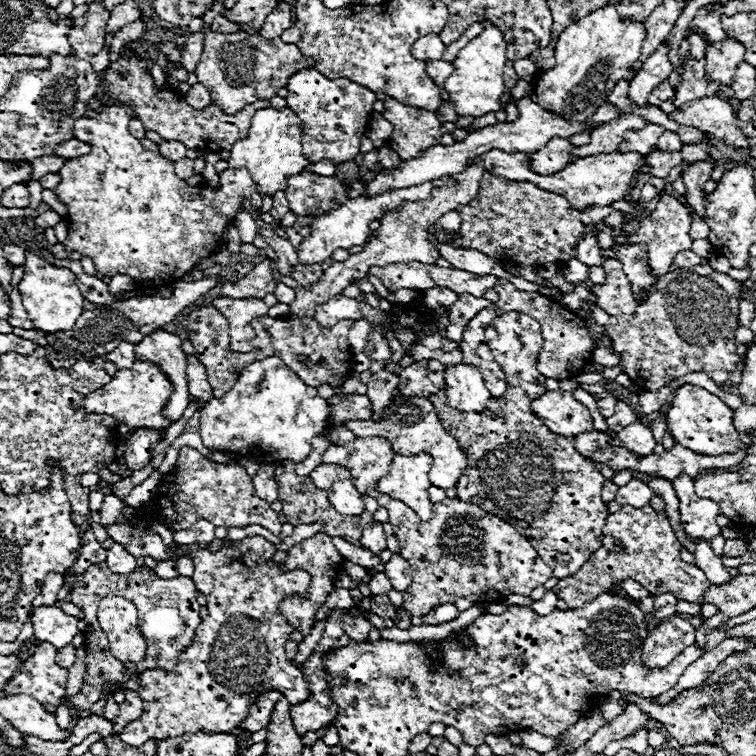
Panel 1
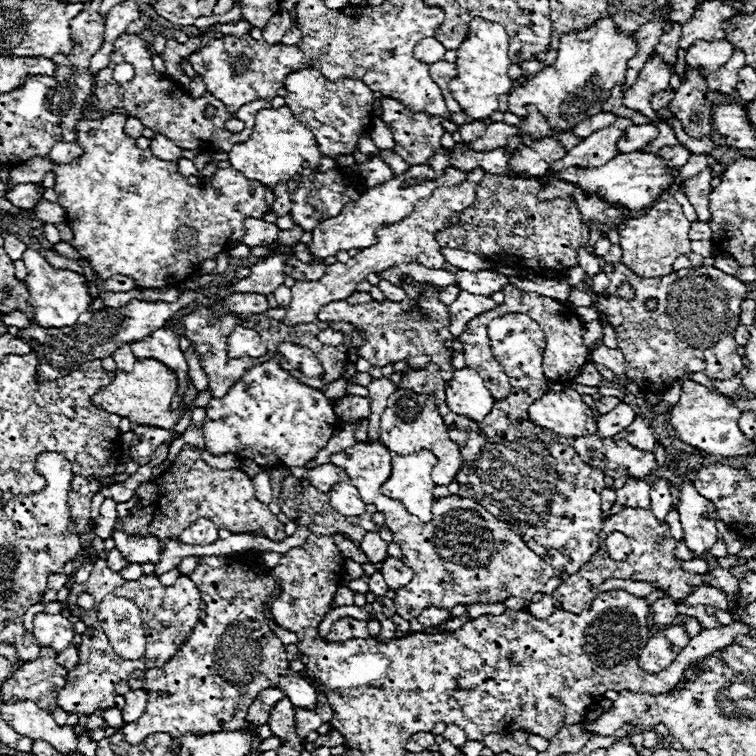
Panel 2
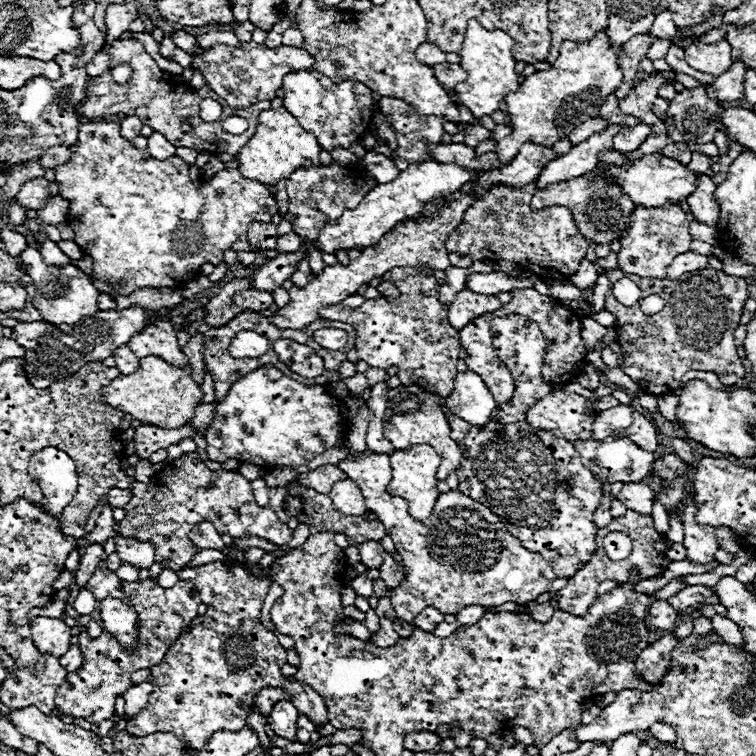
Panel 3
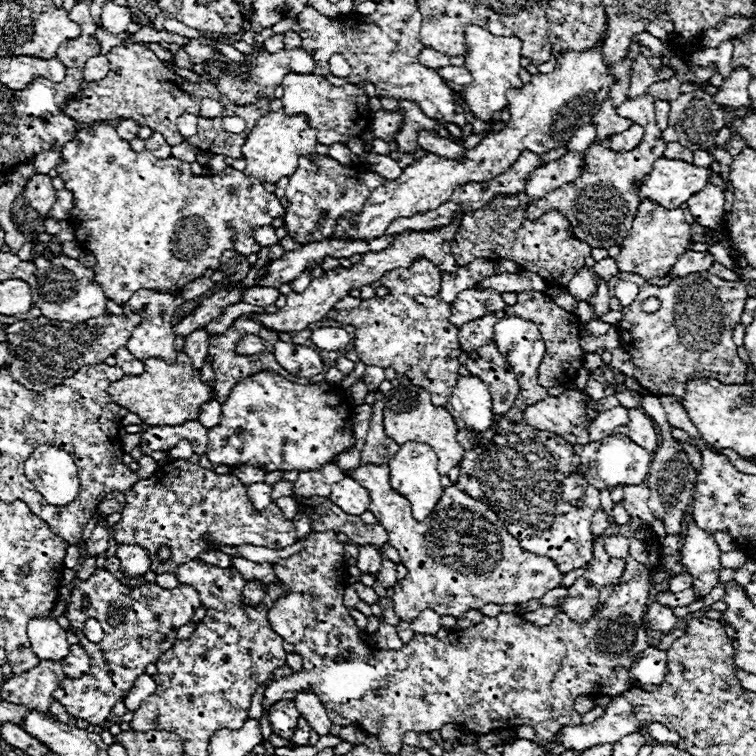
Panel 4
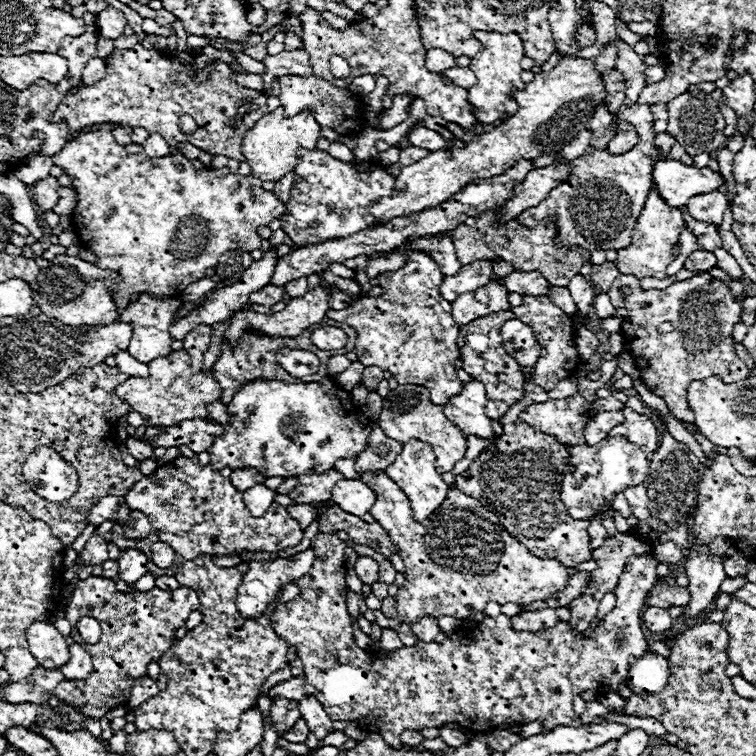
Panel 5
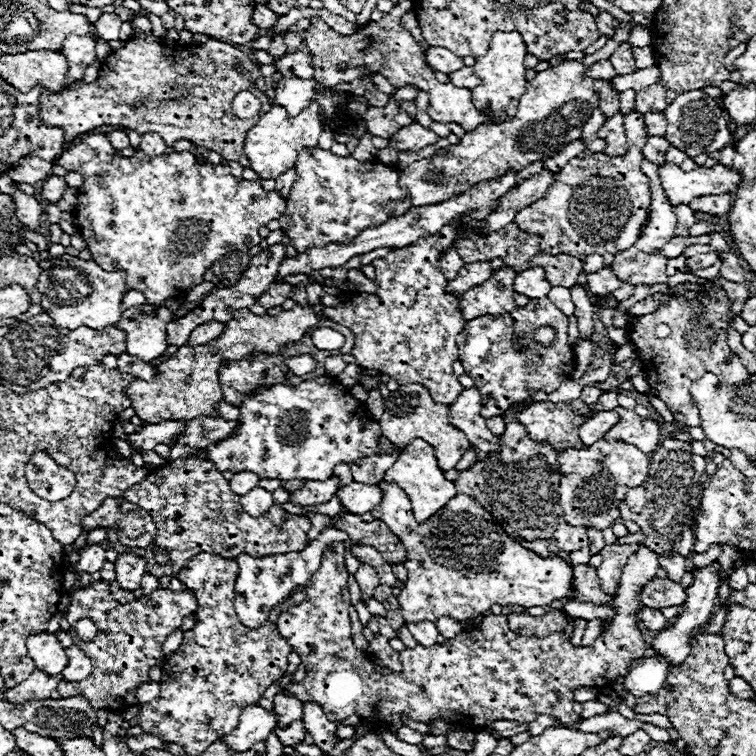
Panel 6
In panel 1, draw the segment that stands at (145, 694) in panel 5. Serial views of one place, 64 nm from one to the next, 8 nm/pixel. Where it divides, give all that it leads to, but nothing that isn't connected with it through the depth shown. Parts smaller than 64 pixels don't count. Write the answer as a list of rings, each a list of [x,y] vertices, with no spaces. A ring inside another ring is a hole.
[[[126,690],[126,700],[120,704],[120,714],[112,720],[114,732],[120,734],[128,722],[136,720],[142,714],[142,710],[144,710],[144,704],[142,704],[142,698],[138,696],[138,692]]]

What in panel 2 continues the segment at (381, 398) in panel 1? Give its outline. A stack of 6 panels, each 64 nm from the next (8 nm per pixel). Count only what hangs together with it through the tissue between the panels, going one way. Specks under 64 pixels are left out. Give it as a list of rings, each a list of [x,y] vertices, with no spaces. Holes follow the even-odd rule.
[[[382,376],[382,378],[374,378],[370,384],[368,384],[368,402],[370,402],[370,430],[368,430],[368,436],[370,440],[380,440],[378,438],[378,426],[380,426],[380,416],[382,412],[386,410],[386,400],[388,396],[396,390],[396,384],[388,378],[388,376]]]

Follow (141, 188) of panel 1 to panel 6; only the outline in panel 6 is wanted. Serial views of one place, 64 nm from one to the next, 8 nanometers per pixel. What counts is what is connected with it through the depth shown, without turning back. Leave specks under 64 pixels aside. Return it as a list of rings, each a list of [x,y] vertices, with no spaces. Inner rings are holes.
[[[86,134],[80,142],[70,144],[54,164],[64,166],[68,172],[80,172],[84,182],[78,188],[78,204],[74,218],[78,232],[86,240],[92,258],[104,270],[126,272],[126,292],[140,290],[148,304],[160,304],[168,298],[180,296],[186,288],[200,284],[204,272],[230,250],[248,252],[260,244],[258,230],[270,220],[280,218],[286,212],[286,200],[276,192],[266,192],[260,180],[238,180],[222,164],[196,164],[196,156],[190,152],[174,152],[150,158],[138,152],[130,158],[114,156],[108,134]]]

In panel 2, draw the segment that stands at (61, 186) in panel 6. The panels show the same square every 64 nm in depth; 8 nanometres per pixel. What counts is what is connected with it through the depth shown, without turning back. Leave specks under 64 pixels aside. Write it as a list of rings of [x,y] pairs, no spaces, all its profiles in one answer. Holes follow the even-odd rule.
[[[16,184],[12,190],[6,192],[6,200],[12,202],[18,208],[34,208],[34,204],[38,202],[38,198],[42,198],[44,188],[36,186],[36,184]]]

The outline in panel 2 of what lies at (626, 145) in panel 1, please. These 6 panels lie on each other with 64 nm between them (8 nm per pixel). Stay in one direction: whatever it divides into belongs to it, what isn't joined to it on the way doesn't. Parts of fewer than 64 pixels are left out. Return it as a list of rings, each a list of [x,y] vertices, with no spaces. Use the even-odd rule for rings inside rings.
[[[640,124],[628,128],[628,132],[618,140],[618,152],[644,152],[650,140],[658,136],[658,128],[654,124]]]

